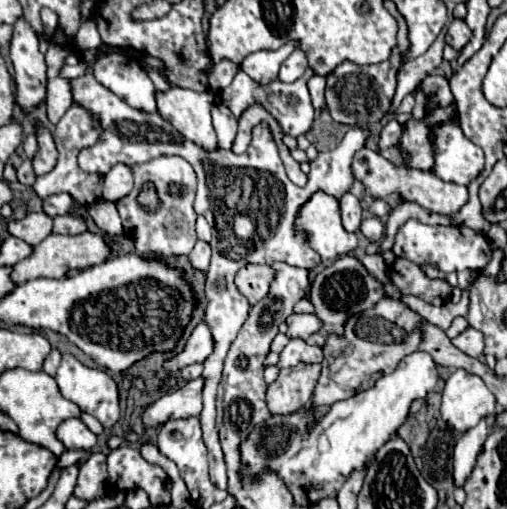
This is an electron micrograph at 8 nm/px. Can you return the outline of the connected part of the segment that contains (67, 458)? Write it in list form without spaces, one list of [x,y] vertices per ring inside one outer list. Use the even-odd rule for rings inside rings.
[[[66,450],[57,461],[57,467],[60,469],[66,468],[79,462],[86,455],[85,450]]]

